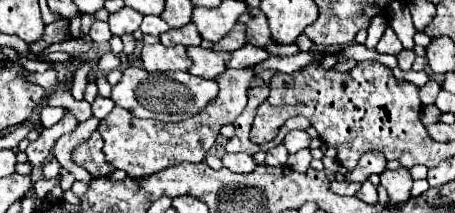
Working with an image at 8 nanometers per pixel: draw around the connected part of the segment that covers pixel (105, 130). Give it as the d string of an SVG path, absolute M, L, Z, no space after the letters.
M251 69L223 71L217 77L217 83L219 83L217 99L211 101L199 115L179 121L179 123L137 119L137 117L129 115L125 109L113 107L113 111L99 125L99 133L105 141L105 145L103 145L105 159L115 169L123 169L129 177L147 177L151 173L157 173L157 171L177 165L181 161L201 163L205 153L213 147L215 137L219 135L219 129L227 123L233 123L237 119L237 115L245 109L249 81L253 77L255 77L255 73Z

